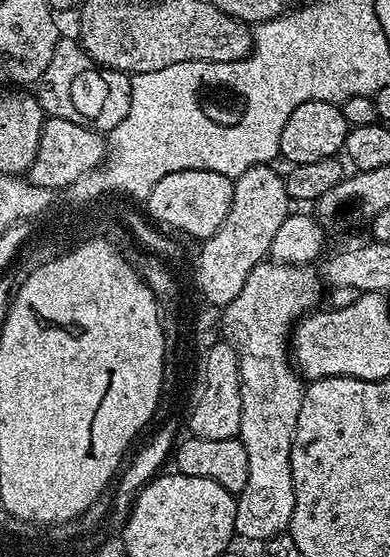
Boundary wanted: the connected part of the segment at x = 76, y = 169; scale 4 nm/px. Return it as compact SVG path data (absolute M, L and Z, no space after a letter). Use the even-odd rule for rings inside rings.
M47 117L42 124L40 132L38 154L29 168L28 179L32 185L42 185L44 188L58 192L62 186L69 188L76 180L80 180L85 174L97 171L103 165L108 154L108 142L99 131L89 130L87 126L72 124L72 120L60 120Z

